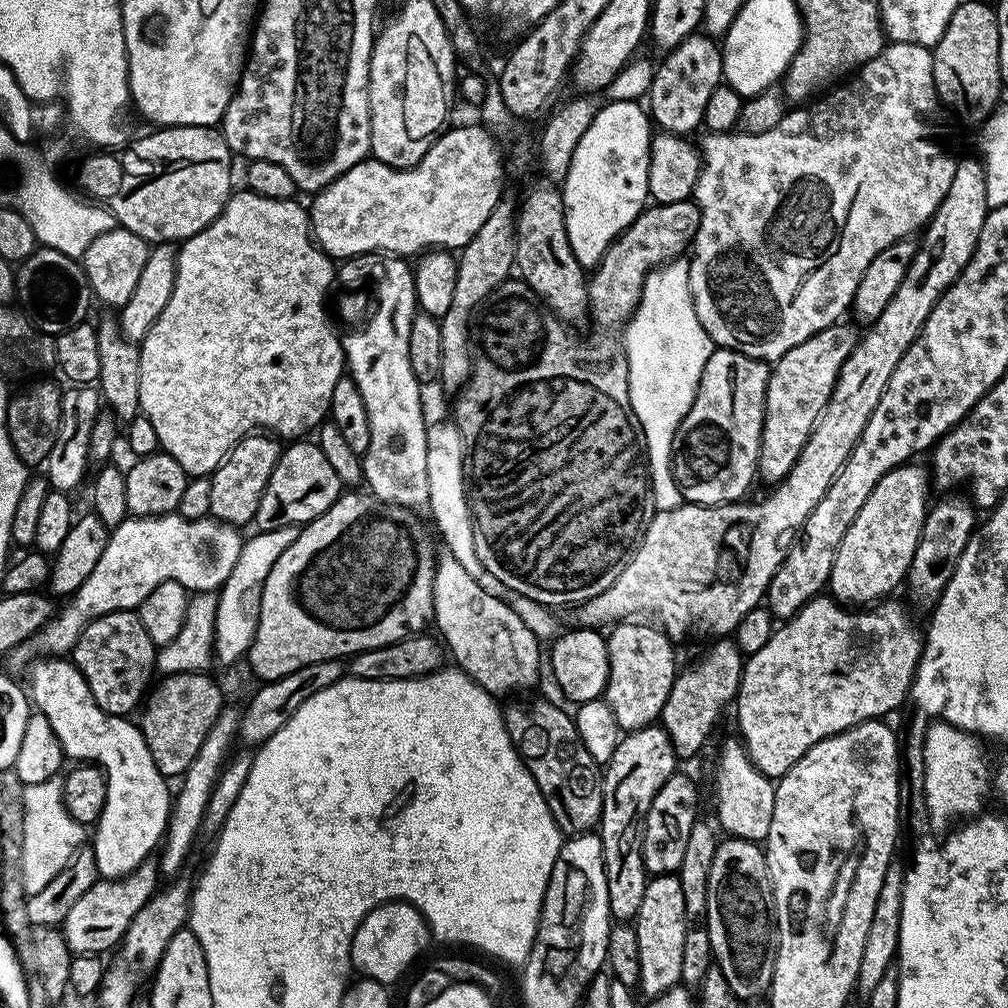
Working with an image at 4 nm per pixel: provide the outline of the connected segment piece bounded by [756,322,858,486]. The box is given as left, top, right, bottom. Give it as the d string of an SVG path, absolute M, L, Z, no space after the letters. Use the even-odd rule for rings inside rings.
M837 322L829 328L823 328L818 334L806 338L806 342L794 346L794 350L786 350L786 354L782 354L782 358L771 365L766 388L766 410L764 429L760 439L760 457L756 463L759 479L761 481L764 479L768 486L779 484L786 478L786 474L790 474L790 470L798 462L798 454L802 454L802 446L806 446L810 434L816 429L816 423L826 402L830 402L830 394L834 390L838 374L846 358L850 358L858 339L858 331L856 332L855 328L857 325L844 323Z

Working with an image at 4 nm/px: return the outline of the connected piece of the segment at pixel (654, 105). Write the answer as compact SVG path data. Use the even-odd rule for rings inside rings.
M693 34L665 56L668 57L657 66L652 76L652 89L648 92L652 101L646 104L647 111L657 129L692 134L688 132L703 125L706 102L722 82L724 57L721 45L707 34Z

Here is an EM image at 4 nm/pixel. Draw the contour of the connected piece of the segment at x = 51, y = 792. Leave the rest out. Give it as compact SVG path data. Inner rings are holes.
M60 776L46 782L24 785L24 821L20 842L20 877L29 896L38 894L72 861L72 855L85 843L85 825L78 823L64 805L64 781Z

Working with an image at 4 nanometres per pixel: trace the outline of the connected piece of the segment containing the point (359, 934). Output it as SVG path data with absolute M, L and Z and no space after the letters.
M390 900L386 904L379 904L366 914L352 936L352 968L360 971L361 977L392 986L415 962L416 955L423 950L427 940L430 940L428 923L414 905L407 904L405 900Z

